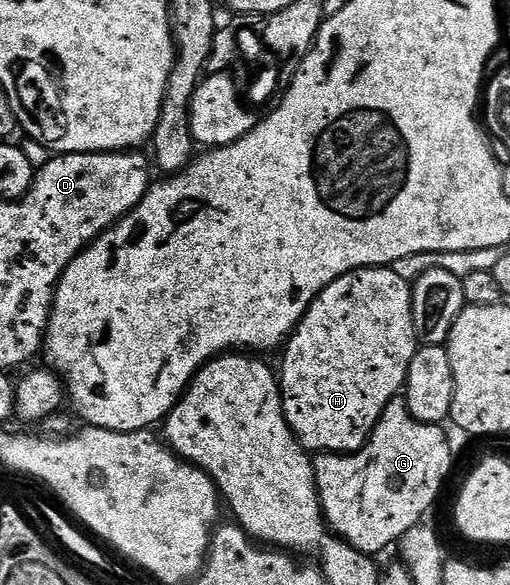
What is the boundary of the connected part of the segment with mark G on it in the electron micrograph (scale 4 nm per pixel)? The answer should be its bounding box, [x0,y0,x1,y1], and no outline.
[313,395,453,555]

